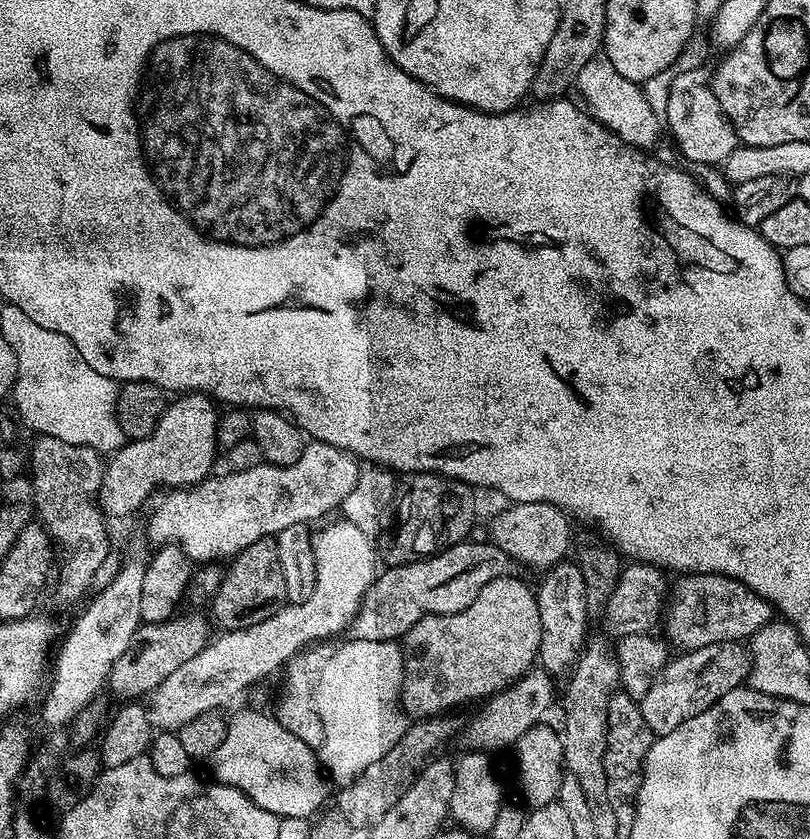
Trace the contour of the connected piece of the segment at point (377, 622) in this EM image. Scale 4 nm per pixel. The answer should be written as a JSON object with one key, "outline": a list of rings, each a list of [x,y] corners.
{"outline":[[[475,538],[452,544],[423,560],[385,567],[373,580],[370,590],[366,590],[358,614],[352,619],[351,639],[399,641],[424,616],[445,616],[466,610],[466,606],[478,598],[478,590],[482,590],[486,582],[509,575],[513,568],[513,561],[498,545],[483,544]]]}

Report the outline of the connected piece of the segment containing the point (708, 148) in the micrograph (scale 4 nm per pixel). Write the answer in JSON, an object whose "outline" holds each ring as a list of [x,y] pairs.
{"outline":[[[701,66],[685,72],[676,72],[673,75],[672,85],[668,88],[668,120],[666,116],[666,128],[672,131],[676,139],[676,148],[692,164],[716,164],[723,165],[729,154],[738,147],[736,131],[731,122],[726,118],[722,106],[718,106],[718,98],[714,98],[710,83],[710,72],[707,67]]]}

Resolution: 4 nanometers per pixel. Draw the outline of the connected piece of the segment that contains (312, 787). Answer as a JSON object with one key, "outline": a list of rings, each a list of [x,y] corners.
{"outline":[[[240,712],[236,717],[233,715],[228,722],[226,738],[222,738],[222,746],[214,750],[214,754],[210,757],[210,764],[212,764],[213,774],[216,775],[213,777],[219,783],[229,784],[242,790],[242,794],[246,794],[254,803],[262,806],[262,810],[270,810],[270,814],[275,816],[286,819],[309,819],[315,817],[325,807],[324,795],[327,794],[328,788],[330,789],[330,784],[322,775],[319,759],[314,755],[313,748],[290,734],[285,726],[279,724],[275,715],[268,713],[267,716],[264,712]]]}

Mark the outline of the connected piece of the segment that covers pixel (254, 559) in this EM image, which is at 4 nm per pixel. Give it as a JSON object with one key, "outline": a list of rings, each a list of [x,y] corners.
{"outline":[[[276,537],[258,538],[258,542],[250,542],[241,552],[231,557],[230,563],[224,568],[224,577],[218,590],[212,595],[211,615],[224,630],[233,628],[249,628],[266,618],[270,618],[279,608],[283,608],[288,595],[286,594],[286,578],[282,578],[282,562],[278,558]]]}

